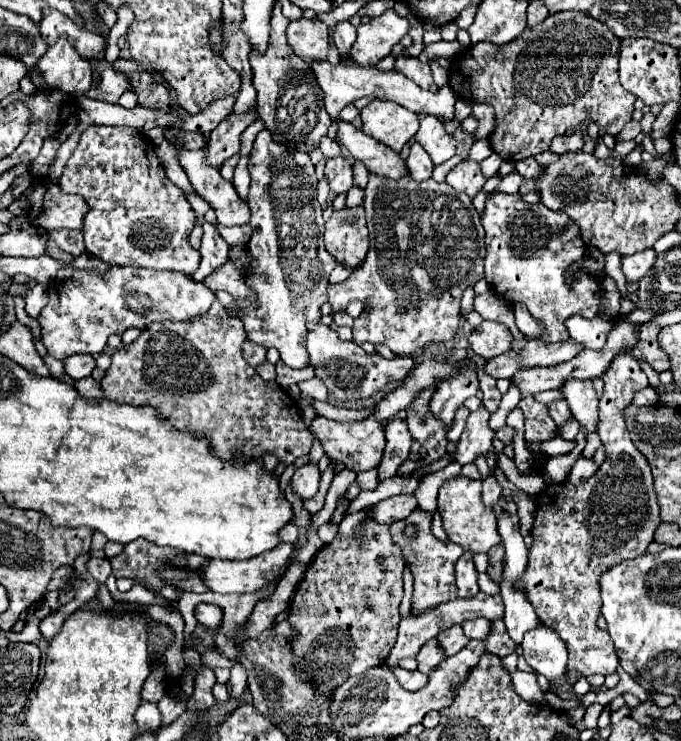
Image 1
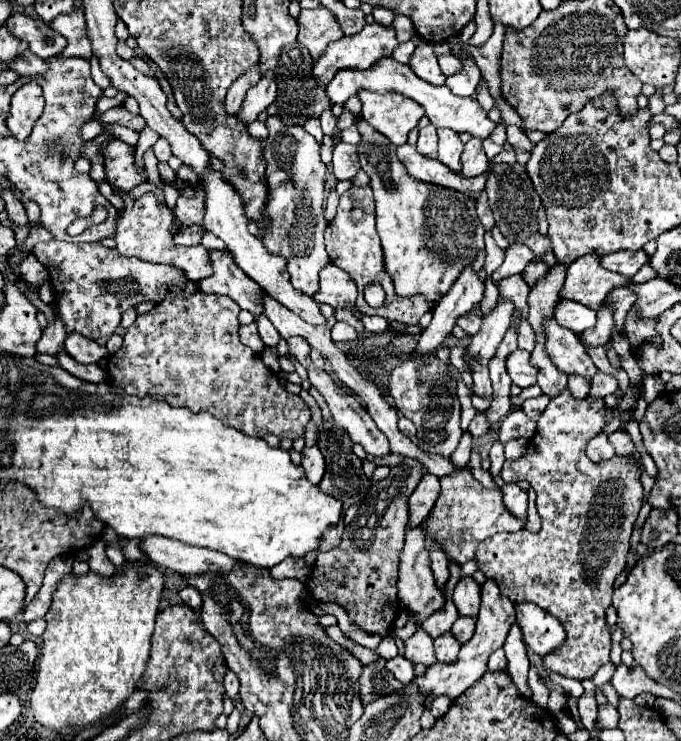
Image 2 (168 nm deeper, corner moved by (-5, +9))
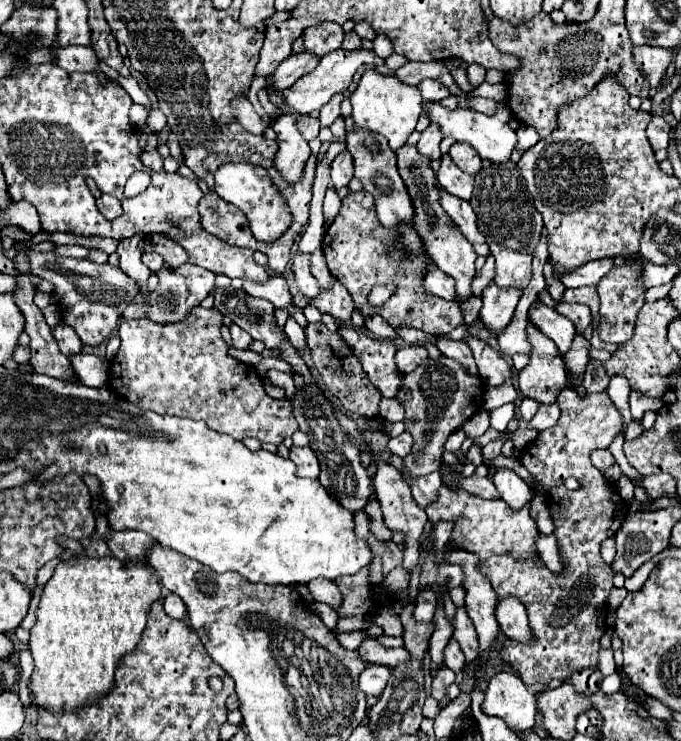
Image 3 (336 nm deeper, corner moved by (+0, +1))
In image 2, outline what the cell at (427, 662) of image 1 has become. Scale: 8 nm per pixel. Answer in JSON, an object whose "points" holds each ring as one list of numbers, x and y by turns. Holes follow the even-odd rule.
{"points":[[416,630,416,634,412,638,408,638,404,642,404,656,410,662,420,662,424,666,436,664,436,656,434,656,434,646,432,646,432,638,424,632,424,630]]}

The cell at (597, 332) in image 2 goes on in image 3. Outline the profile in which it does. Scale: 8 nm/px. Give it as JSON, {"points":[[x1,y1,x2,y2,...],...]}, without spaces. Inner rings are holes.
{"points":[[615,266,609,276,605,276,605,280,601,280,597,284,597,292,601,298,601,308,599,308,599,338,605,344,623,344,631,338,633,334,633,326,635,326,635,318,637,312,643,306,643,294,645,288,641,288,641,284,637,284,637,276,641,272,641,266,631,268,631,266]]}

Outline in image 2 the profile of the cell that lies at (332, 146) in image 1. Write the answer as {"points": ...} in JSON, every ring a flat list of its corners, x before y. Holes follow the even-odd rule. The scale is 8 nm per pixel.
{"points":[[328,108,328,110,324,110,324,112,320,114,320,122,322,122,324,134,334,136,334,132,336,132,336,116,332,114,332,108]]}

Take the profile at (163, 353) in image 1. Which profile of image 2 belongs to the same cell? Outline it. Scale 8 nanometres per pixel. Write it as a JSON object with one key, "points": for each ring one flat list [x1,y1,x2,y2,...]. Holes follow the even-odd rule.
{"points":[[196,292,188,298,166,298,158,302,150,312,140,314,126,330,122,348,108,358,106,380,122,388,126,394,154,396,172,406,188,408,194,414,208,410,226,426,232,426,246,436,262,438,266,434,274,434,290,440,304,436,304,428,310,420,310,408,298,394,284,390,278,376,262,362,258,352,240,342,238,312,238,304,232,304,228,296,204,292]]}

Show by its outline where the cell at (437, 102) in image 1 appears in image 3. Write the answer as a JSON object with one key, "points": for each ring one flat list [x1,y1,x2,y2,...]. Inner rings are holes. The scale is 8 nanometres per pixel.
{"points":[[423,102,423,110,427,112,429,120,439,126,443,136,451,136,457,142,469,142,477,150,477,154,481,158,487,158,487,160,491,160,495,164,509,160,509,156,513,152,513,146,517,142,517,136,515,136,515,132,507,124,511,112,503,104,497,106,497,114,495,116,485,116,481,112,467,110,467,108,449,110,443,104,439,104,439,102]]}

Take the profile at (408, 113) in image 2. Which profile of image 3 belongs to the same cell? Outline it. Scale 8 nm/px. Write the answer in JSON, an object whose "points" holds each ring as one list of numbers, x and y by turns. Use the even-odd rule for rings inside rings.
{"points":[[367,70,355,92,351,94,351,104,353,104,353,120,359,128,367,128,371,132,379,132,387,138,391,150,401,148,409,134,415,130,415,124,421,114,421,94,417,86,407,86,399,82,395,76,383,76,375,70]]}

